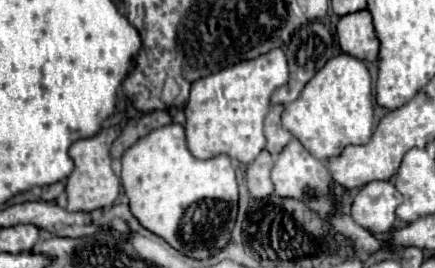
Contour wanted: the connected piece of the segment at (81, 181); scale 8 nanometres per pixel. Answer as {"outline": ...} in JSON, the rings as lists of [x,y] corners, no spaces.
{"outline":[[[118,126],[106,128],[100,134],[92,136],[92,138],[84,138],[84,140],[76,140],[68,154],[74,160],[76,168],[70,174],[68,182],[66,182],[66,192],[68,192],[68,210],[70,212],[92,212],[96,208],[104,208],[104,206],[112,206],[112,202],[118,198],[120,194],[120,180],[116,178],[116,174],[110,168],[110,144],[112,140],[118,136]]]}

